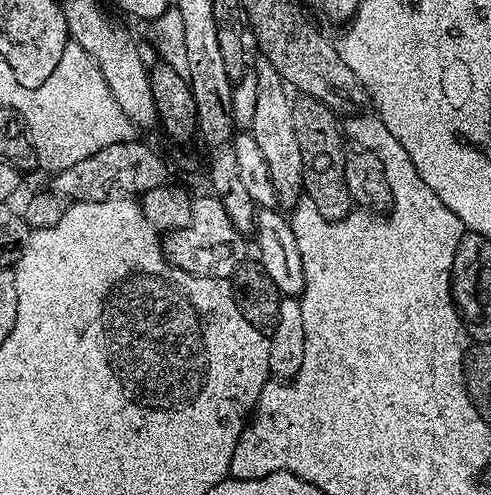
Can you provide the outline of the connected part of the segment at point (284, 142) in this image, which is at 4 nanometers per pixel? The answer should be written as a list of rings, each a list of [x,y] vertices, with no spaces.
[[[258,57],[256,61],[257,91],[251,119],[251,133],[255,144],[259,144],[259,149],[263,151],[263,156],[267,160],[267,170],[271,172],[271,184],[275,184],[278,203],[282,207],[292,208],[303,194],[303,156],[299,153],[299,139],[295,137],[294,99],[289,98],[290,91],[279,76],[279,72],[271,68],[268,60]]]

